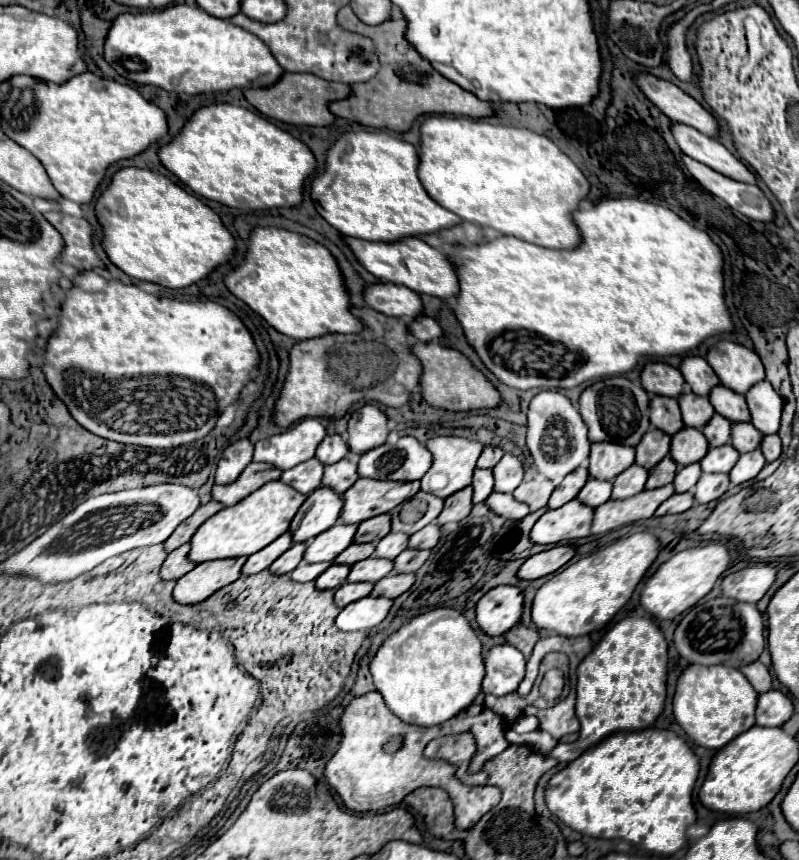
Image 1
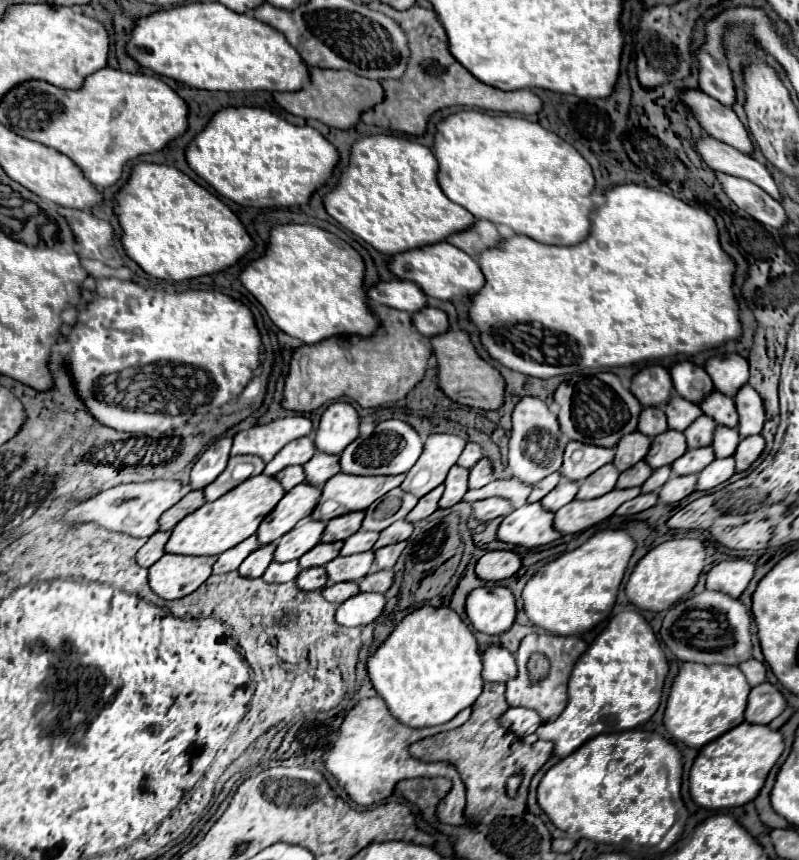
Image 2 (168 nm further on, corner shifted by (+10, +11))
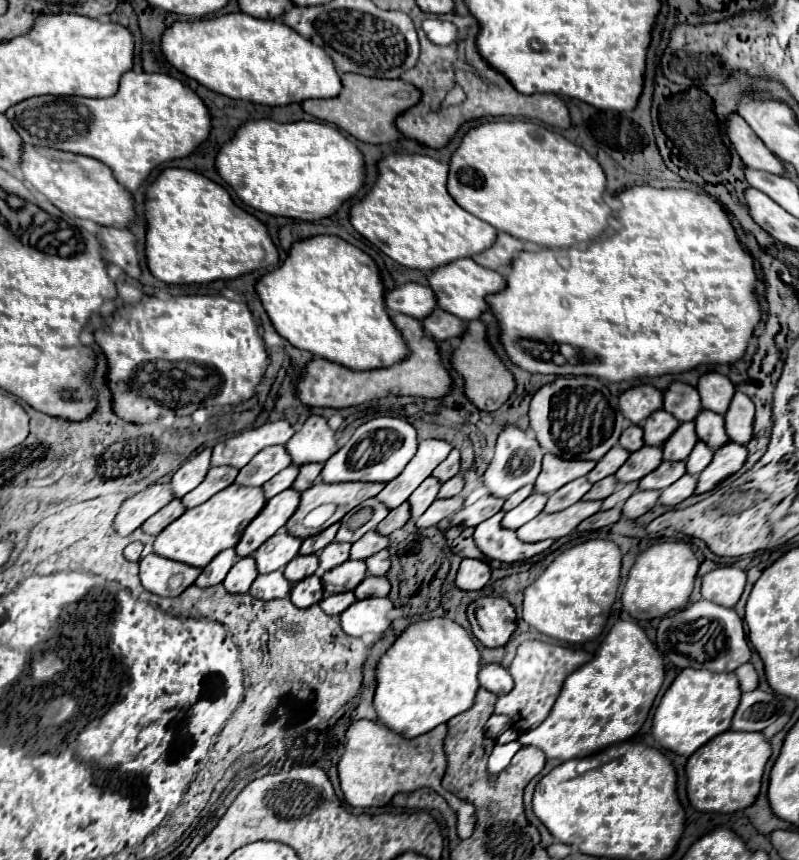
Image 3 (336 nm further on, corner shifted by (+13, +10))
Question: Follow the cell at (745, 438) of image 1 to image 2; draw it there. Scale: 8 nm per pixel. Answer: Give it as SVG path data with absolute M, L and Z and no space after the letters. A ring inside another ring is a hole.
M718 426L716 428L714 442L712 442L716 458L732 456L734 450L738 448L738 444L740 444L740 434L736 428L730 428L730 426Z

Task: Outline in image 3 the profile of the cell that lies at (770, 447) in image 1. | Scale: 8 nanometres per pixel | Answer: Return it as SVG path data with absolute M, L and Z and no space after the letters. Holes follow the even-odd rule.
M731 441L725 443L723 447L719 447L719 449L715 449L711 463L697 477L697 485L695 485L693 495L707 493L707 491L715 489L727 477L737 473L743 467L745 457L747 457L747 449L743 445L737 445L737 443L731 443Z

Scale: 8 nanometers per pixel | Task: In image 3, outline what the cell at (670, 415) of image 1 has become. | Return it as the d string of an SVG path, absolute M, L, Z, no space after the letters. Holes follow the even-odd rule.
M631 425L631 427L627 427L627 429L621 433L617 445L633 453L633 451L637 451L639 447L643 447L643 433L639 431L637 425Z

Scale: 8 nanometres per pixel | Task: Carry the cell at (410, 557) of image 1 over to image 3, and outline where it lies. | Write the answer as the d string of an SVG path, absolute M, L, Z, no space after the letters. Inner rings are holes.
M383 549L383 551L375 553L373 557L365 559L365 563L367 563L367 571L369 571L369 575L375 575L375 577L385 577L385 575L387 575L387 571L389 571L389 567L391 567L391 561L389 561L389 551L387 551L387 549Z

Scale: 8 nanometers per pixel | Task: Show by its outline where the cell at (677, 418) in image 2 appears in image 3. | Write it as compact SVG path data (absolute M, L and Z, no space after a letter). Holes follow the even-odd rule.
M659 409L641 423L643 443L649 447L661 447L669 439L669 435L675 431L675 427L679 427L679 423L675 423L675 419L667 415L667 411Z

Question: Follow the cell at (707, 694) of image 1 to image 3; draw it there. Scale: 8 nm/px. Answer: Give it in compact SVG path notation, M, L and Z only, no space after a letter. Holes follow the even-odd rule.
M683 669L661 697L653 715L653 739L677 755L693 755L709 739L723 733L731 725L735 707L739 705L739 683L735 673L713 673L707 669Z

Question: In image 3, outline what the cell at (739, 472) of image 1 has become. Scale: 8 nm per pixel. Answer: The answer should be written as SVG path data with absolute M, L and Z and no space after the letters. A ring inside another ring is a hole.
M683 475L681 479L677 479L675 483L671 483L669 487L665 487L659 493L659 503L665 505L665 507L673 507L673 505L685 501L687 497L691 497L693 495L693 487L695 487L695 477Z

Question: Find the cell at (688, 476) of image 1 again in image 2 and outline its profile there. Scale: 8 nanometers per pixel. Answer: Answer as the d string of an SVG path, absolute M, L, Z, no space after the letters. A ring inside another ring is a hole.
M662 466L660 470L654 470L652 476L642 484L642 492L654 492L654 490L660 490L668 478L672 474L672 466Z

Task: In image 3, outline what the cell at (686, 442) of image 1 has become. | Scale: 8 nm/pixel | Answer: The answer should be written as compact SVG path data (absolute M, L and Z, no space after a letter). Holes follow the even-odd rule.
M641 447L639 451L631 453L629 459L615 471L617 483L629 483L639 481L643 475L655 471L655 467L661 465L661 447Z

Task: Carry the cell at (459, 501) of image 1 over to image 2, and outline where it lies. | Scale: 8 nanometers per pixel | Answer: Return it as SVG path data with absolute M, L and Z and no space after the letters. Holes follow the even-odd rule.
M438 486L438 488L434 488L430 494L422 496L420 502L418 502L418 506L406 516L406 520L408 520L408 522L420 522L420 520L428 518L430 514L434 514L434 512L438 510L438 502L440 502L442 494L444 494L444 486Z

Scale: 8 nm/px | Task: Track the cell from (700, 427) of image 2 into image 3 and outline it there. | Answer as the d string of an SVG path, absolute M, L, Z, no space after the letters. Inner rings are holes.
M691 423L679 425L673 435L663 443L663 461L683 461L695 447L695 431L691 431Z

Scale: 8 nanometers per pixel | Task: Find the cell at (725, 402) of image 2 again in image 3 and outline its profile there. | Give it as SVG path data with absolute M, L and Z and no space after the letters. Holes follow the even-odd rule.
M701 411L695 417L695 435L711 449L717 449L729 441L727 433L723 431L723 417L715 415L713 411Z

